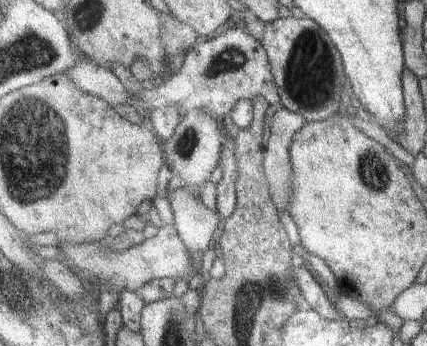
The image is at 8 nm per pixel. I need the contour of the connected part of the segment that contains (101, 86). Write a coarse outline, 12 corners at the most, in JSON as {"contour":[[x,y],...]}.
{"contour":[[77,63],[71,80],[113,105],[133,106],[112,71]]}

